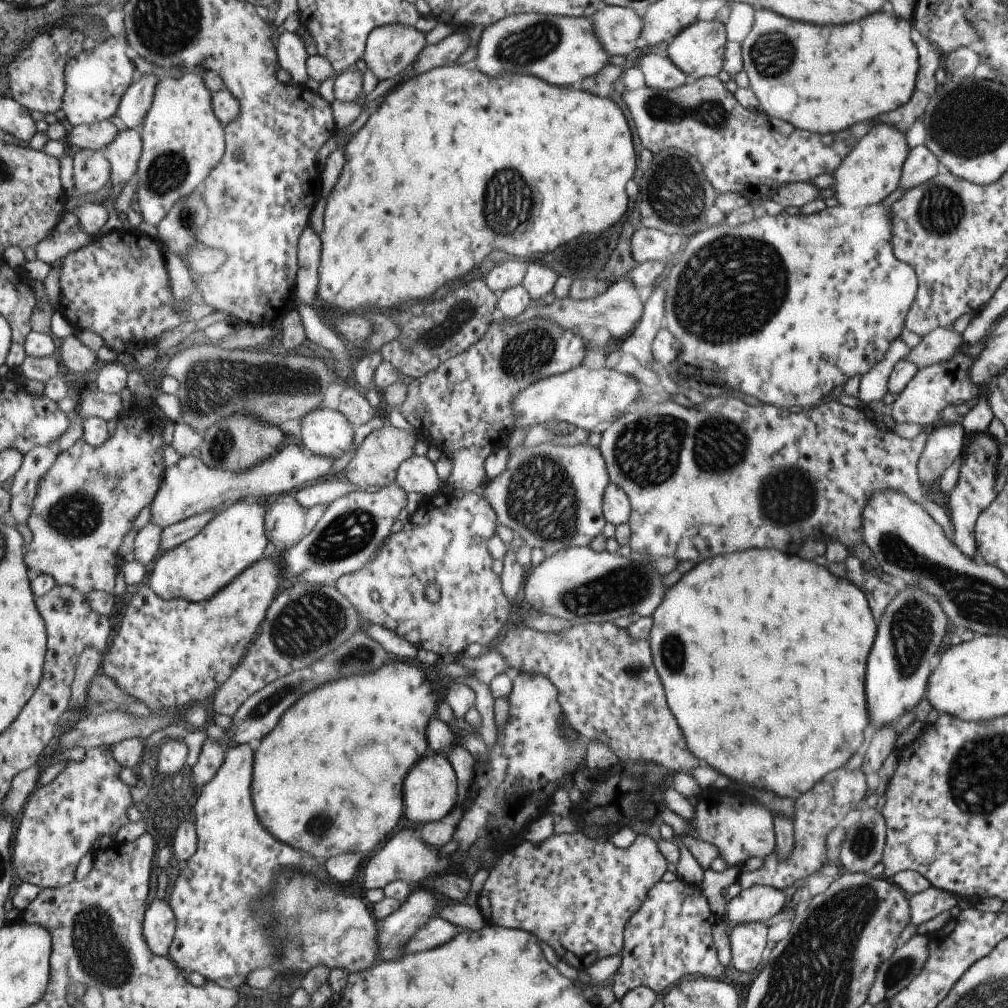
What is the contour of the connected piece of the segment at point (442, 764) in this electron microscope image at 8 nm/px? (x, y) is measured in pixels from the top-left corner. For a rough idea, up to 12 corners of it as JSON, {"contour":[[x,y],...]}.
{"contour":[[442,752],[421,756],[403,782],[402,814],[420,826],[457,804]]}

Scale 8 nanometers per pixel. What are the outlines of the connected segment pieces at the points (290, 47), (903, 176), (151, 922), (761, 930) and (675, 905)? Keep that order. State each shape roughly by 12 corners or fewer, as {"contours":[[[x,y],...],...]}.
{"contours":[[[283,30],[276,64],[293,85],[304,85],[306,54],[299,36]],[[923,145],[902,164],[896,190],[908,191],[929,180],[938,160]],[[154,898],[142,935],[154,955],[167,956],[173,936],[169,902]],[[767,924],[730,927],[730,968],[749,972],[770,944]],[[656,882],[625,923],[616,1000],[721,979],[697,885]]]}

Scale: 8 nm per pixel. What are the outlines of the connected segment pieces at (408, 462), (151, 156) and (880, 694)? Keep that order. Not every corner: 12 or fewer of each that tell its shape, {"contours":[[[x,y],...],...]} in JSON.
{"contours":[[[411,455],[396,470],[401,490],[441,491],[434,464]],[[194,69],[158,80],[138,206],[155,227],[224,153]],[[919,587],[885,607],[865,664],[867,730],[921,700],[948,620]]]}

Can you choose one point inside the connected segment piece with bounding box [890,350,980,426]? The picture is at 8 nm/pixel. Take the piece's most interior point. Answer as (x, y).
(933, 388)

